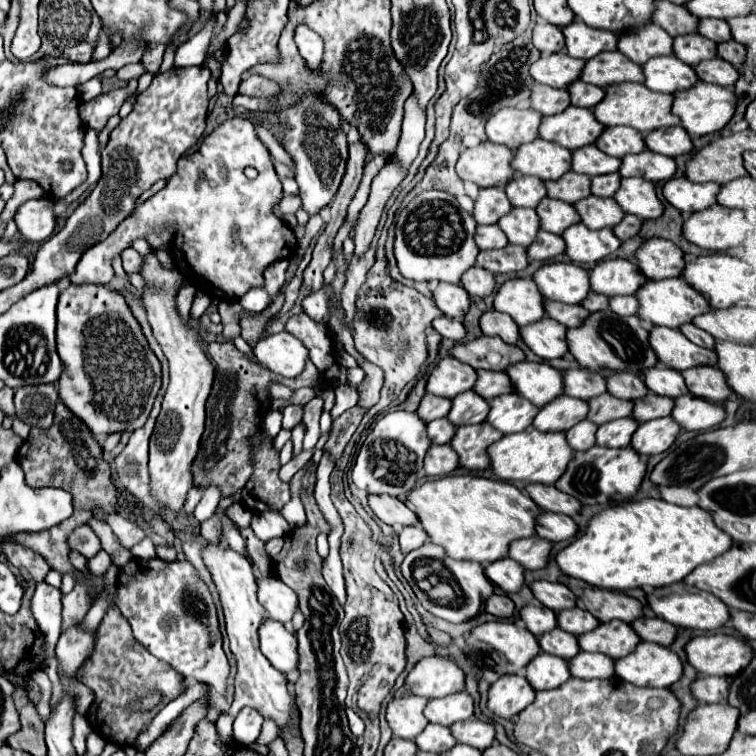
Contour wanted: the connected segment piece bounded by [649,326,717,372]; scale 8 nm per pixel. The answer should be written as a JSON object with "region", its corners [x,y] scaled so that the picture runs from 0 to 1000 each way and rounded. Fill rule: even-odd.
{"region":[[[864,431],[864,437],[858,439],[858,455],[869,468],[872,479],[898,492],[917,484],[948,484],[946,463],[914,455],[914,450],[909,450],[893,434]]]}

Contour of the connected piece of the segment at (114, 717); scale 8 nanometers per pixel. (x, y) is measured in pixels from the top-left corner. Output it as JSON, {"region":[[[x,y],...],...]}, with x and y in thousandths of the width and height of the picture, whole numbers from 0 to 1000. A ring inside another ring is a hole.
{"region":[[[147,802],[142,807],[142,815],[134,820],[134,825],[128,831],[126,865],[120,865],[120,870],[115,873],[115,881],[110,881],[110,886],[104,886],[104,899],[126,915],[126,929],[120,931],[120,937],[115,942],[115,952],[120,955],[123,966],[142,981],[176,984],[181,971],[192,963],[192,958],[216,934],[239,918],[237,902],[242,897],[239,897],[239,892],[231,892],[231,886],[226,886],[226,881],[221,881],[221,876],[213,876],[210,870],[197,865],[194,857],[179,847],[168,817],[157,810],[155,802]],[[200,910],[213,913],[216,929],[197,942],[173,942],[168,937],[171,929],[179,921],[189,921]]]}

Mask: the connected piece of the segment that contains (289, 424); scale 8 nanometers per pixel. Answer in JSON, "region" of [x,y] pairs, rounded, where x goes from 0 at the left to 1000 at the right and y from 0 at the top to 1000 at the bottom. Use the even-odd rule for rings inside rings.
{"region":[[[380,537],[374,542],[374,569],[388,569],[401,553],[401,540],[398,537]]]}

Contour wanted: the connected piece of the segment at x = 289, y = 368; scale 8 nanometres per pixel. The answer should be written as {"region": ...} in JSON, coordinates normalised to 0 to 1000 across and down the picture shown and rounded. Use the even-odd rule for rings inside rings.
{"region":[[[382,439],[348,444],[335,458],[335,468],[348,487],[377,500],[390,500],[393,495],[398,495],[409,471],[406,460]]]}

